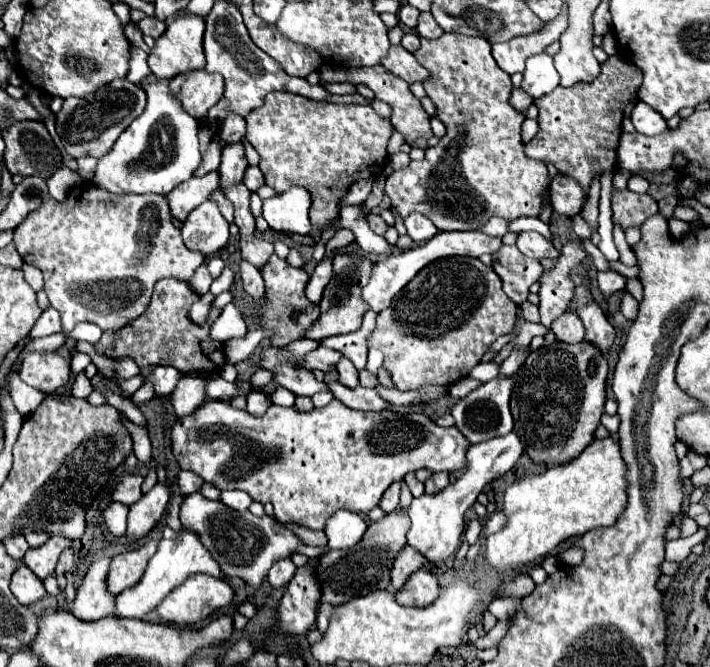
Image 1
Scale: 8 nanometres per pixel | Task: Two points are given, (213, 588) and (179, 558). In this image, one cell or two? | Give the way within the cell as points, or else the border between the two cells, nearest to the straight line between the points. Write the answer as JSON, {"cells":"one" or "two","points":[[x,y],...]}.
{"cells":"two","points":[[173,590],[178,585],[182,585],[186,579],[189,579],[190,575],[195,575],[196,573],[205,573],[212,577],[227,580]]}

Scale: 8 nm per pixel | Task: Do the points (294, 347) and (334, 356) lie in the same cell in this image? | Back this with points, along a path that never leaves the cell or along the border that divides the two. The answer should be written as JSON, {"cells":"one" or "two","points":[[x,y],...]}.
{"cells":"two","points":[[301,362],[305,359],[305,356],[307,354],[310,354],[312,351],[315,351],[321,344]]}

